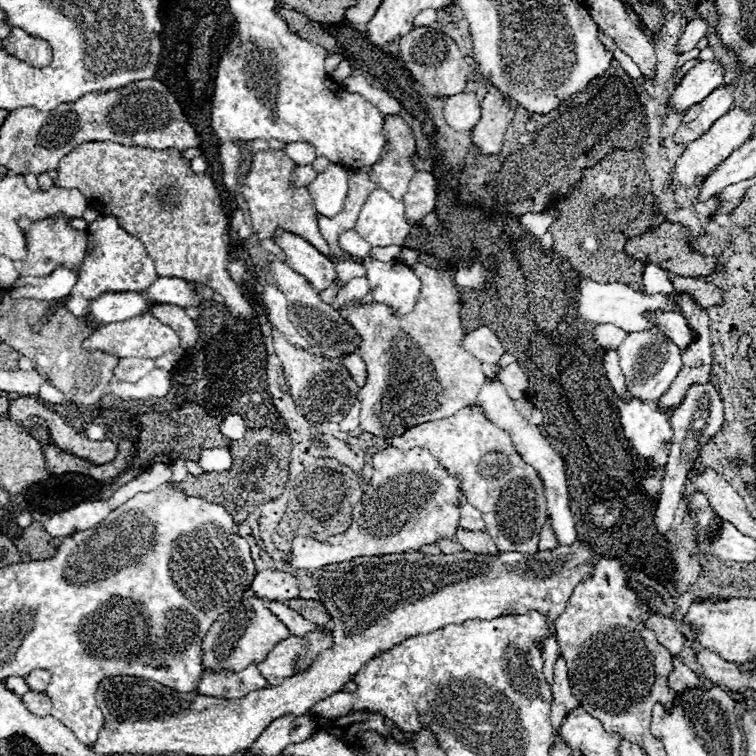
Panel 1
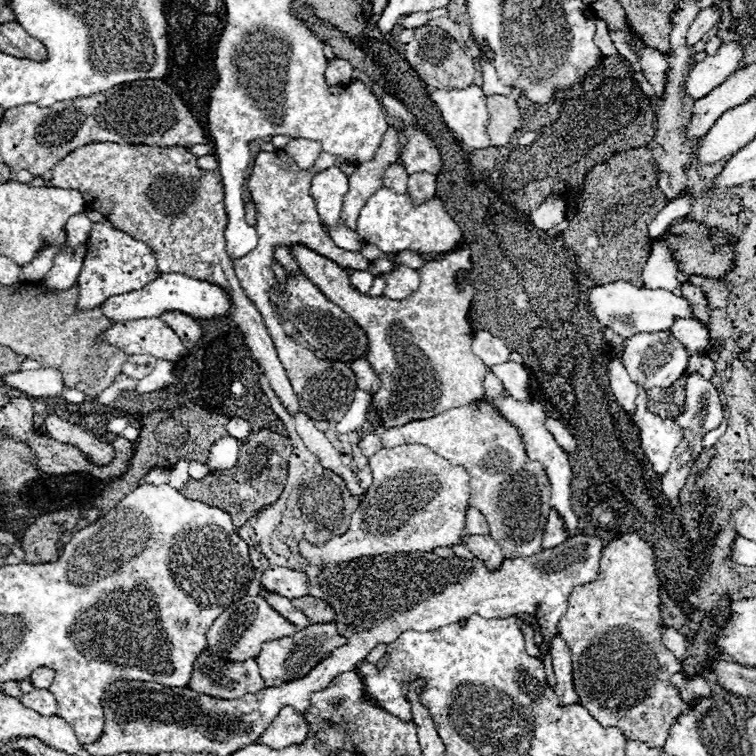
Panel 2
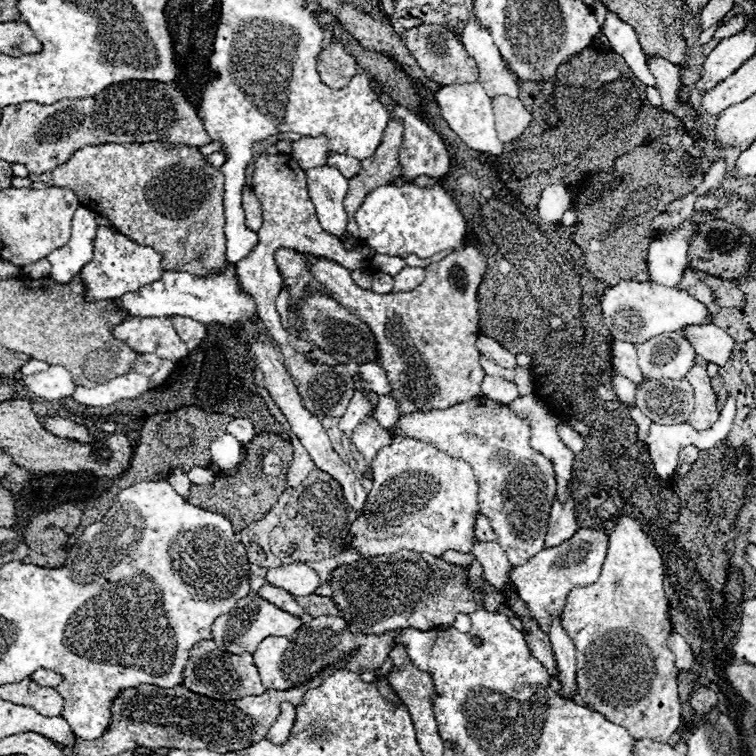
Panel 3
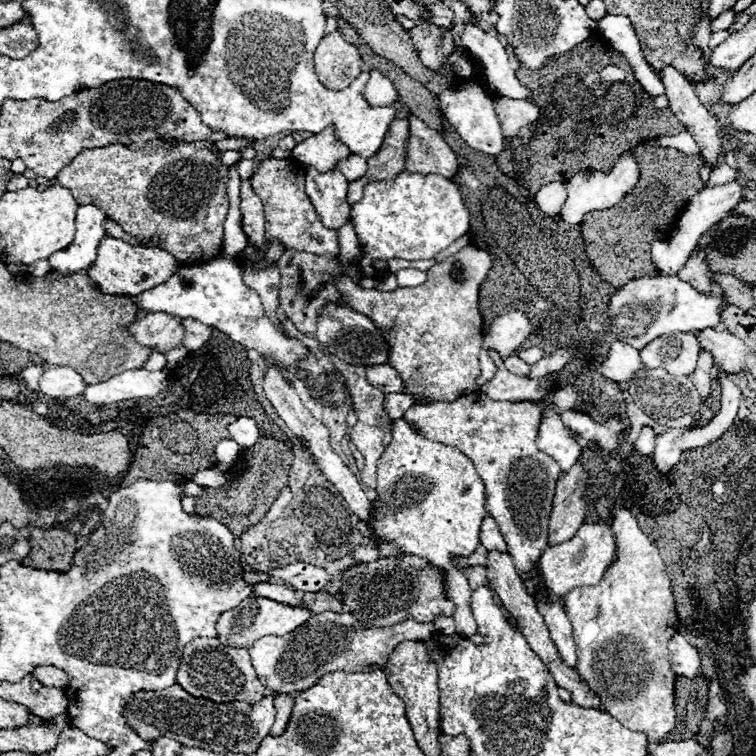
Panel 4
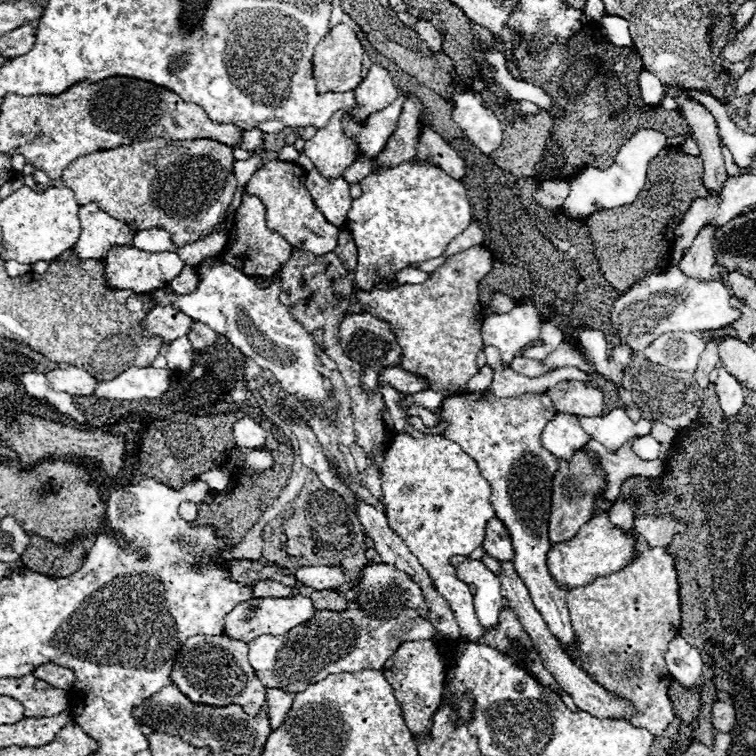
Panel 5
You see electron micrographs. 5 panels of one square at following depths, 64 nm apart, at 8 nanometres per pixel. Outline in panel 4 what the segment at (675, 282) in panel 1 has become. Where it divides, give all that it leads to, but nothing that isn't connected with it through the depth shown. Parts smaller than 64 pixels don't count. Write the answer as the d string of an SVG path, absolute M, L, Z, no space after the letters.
M714 274L712 282L716 282L720 286L720 292L722 292L726 304L732 304L732 306L738 306L738 308L744 308L744 310L754 306L754 300L750 296L748 284L742 282L742 280L738 280L736 276Z

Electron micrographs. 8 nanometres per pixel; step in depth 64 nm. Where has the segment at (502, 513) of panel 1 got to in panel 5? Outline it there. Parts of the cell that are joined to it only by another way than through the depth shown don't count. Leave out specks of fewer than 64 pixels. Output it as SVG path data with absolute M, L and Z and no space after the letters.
M488 390L460 394L448 398L440 406L440 416L436 422L446 422L448 428L440 434L450 442L456 442L466 454L474 458L478 470L488 480L492 488L490 504L496 518L504 522L514 550L514 568L520 580L530 590L532 602L546 620L550 632L560 642L562 648L574 646L574 630L566 608L566 588L560 588L552 576L548 576L546 554L550 550L548 540L548 516L550 516L550 496L552 478L558 470L558 460L540 446L540 434L548 420L556 414L548 392L544 394L524 394L518 398L496 398Z

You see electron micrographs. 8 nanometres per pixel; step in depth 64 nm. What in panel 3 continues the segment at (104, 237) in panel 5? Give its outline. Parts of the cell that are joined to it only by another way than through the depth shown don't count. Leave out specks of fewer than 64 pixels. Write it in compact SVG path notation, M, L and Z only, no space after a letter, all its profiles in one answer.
M78 208L72 216L72 236L68 244L50 254L50 278L58 284L68 284L92 260L92 242L96 236L96 214L90 208Z

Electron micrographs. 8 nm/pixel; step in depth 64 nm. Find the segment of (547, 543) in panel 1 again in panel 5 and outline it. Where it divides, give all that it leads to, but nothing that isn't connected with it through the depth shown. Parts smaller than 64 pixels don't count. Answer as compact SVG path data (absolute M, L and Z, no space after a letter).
M578 450L572 462L560 462L560 468L552 480L552 512L550 512L550 542L566 542L576 536L578 528L592 518L594 496L606 484L606 472L602 466L594 466L584 450Z

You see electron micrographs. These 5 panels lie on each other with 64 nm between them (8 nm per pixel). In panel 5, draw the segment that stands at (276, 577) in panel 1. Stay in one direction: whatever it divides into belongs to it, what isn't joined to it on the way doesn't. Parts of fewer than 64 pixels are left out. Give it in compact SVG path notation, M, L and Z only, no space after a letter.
M300 566L288 568L288 574L296 576L296 580L312 590L336 590L344 584L344 574L338 566Z

